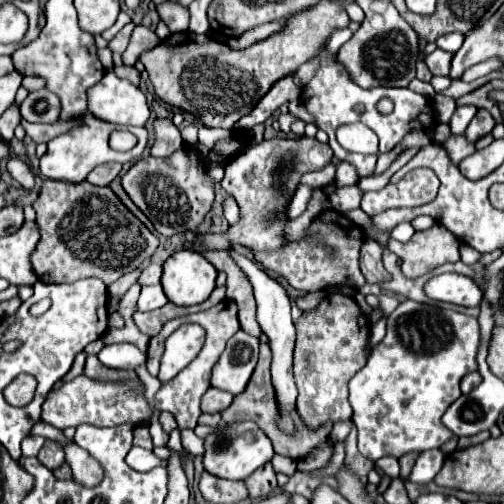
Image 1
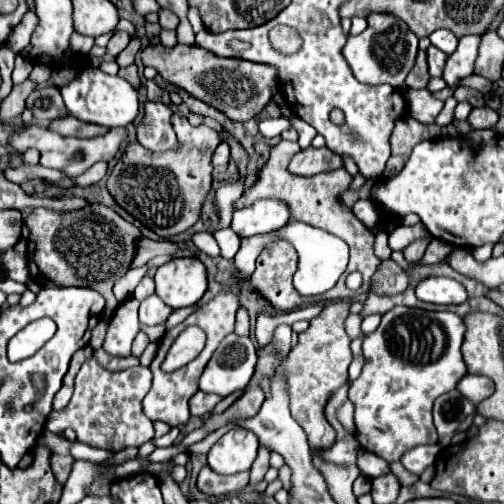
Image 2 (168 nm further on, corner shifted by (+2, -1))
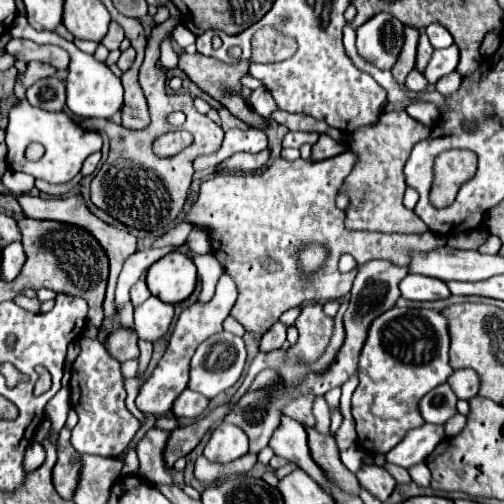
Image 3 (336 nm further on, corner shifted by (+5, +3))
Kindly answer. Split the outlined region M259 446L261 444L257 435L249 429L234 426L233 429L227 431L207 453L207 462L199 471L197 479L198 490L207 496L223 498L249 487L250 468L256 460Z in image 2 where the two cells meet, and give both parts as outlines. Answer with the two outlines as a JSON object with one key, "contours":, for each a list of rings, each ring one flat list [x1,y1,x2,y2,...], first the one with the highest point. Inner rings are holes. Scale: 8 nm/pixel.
{"contours":[[[234,426,210,448,206,463,219,475,248,471,256,460,259,446,261,444,255,433]],[[206,463,199,472,197,479,198,490,207,496,223,498,249,487,250,470,241,471,241,473,234,475,219,475]]]}

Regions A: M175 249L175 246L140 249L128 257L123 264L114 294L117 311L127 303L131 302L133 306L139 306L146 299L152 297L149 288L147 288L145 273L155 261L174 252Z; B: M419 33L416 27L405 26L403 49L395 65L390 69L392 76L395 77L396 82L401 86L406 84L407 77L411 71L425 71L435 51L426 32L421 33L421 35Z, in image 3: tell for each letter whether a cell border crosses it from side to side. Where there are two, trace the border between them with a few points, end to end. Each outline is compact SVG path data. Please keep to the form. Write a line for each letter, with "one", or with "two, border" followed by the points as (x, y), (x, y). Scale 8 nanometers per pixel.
A: two, border (144, 277), (140, 277), (130, 287), (129, 296), (131, 301)
B: two, border (420, 35), (416, 46), (415, 69)

